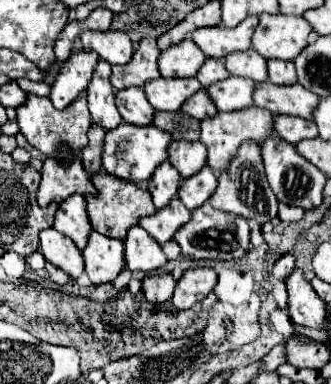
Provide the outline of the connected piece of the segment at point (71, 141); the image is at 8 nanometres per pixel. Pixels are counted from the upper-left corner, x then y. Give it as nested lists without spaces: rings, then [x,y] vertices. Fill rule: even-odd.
[[[82,92],[66,110],[54,110],[54,106],[48,98],[30,94],[26,104],[18,106],[16,112],[18,112],[20,132],[26,136],[30,146],[40,150],[44,156],[66,160],[66,158],[72,158],[72,154],[76,150],[82,150],[88,144],[86,132],[92,122],[90,122],[90,112],[86,110],[86,92]]]

